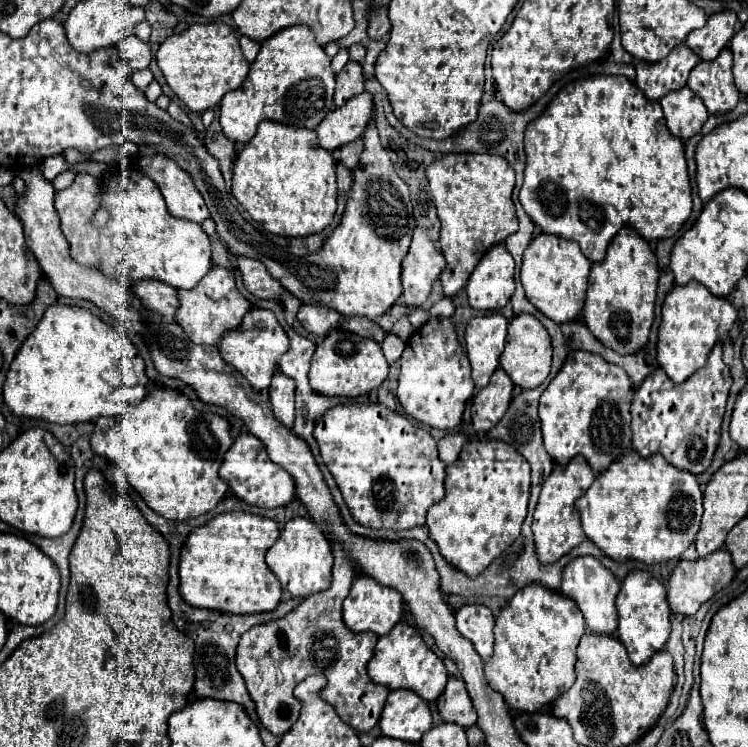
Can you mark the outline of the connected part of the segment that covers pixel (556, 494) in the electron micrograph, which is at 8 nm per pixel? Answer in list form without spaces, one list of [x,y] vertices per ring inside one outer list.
[[[575,457],[567,467],[555,465],[553,473],[547,477],[547,483],[543,483],[539,503],[533,513],[533,525],[531,525],[531,531],[535,537],[535,553],[543,565],[555,563],[559,557],[567,555],[571,549],[575,549],[585,539],[575,501],[585,495],[593,479],[595,479],[595,473],[585,463],[585,459]]]

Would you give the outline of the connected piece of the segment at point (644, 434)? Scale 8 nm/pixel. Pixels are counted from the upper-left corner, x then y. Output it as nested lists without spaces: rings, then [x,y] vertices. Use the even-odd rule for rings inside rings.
[[[715,345],[707,357],[705,367],[695,371],[695,375],[691,375],[681,385],[675,385],[665,375],[663,369],[657,369],[655,373],[651,373],[643,381],[643,385],[635,391],[635,399],[631,405],[631,415],[633,415],[631,429],[633,429],[635,451],[643,457],[651,457],[653,453],[661,453],[677,469],[685,469],[693,475],[705,473],[709,469],[709,465],[713,461],[713,453],[719,445],[721,421],[723,421],[723,413],[725,413],[725,405],[727,405],[729,387],[731,387],[731,373],[729,373],[729,367],[721,359],[721,345]]]

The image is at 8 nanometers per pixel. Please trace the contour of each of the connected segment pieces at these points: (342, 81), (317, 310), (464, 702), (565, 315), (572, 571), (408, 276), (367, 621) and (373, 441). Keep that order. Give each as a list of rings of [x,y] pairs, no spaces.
[[[349,61],[339,73],[337,73],[337,87],[335,87],[335,105],[343,105],[349,97],[365,91],[365,79],[361,71],[361,63]]]
[[[303,303],[299,307],[297,319],[307,331],[317,333],[317,335],[327,335],[331,329],[337,329],[341,315],[337,311],[321,307],[321,305],[305,305]]]
[[[455,677],[449,679],[443,695],[437,699],[437,709],[443,721],[459,723],[463,729],[475,725],[477,721],[477,715],[469,699],[469,693],[465,689],[465,683]]]
[[[541,233],[525,249],[523,265],[521,265],[521,283],[527,299],[543,315],[547,315],[553,323],[567,323],[577,319],[583,309],[589,271],[591,271],[591,261],[579,251],[577,243],[559,239],[557,235]]]
[[[575,557],[563,571],[563,583],[561,583],[561,593],[569,599],[573,599],[587,623],[587,629],[591,633],[603,633],[603,635],[613,635],[617,629],[617,607],[615,607],[615,597],[619,593],[621,581],[607,571],[599,559],[593,557]]]
[[[417,227],[409,253],[401,265],[403,301],[409,307],[421,307],[431,293],[431,283],[445,269],[445,257],[435,249],[423,227]]]
[[[357,577],[343,603],[343,621],[355,633],[371,631],[381,637],[381,635],[387,635],[401,621],[403,611],[405,611],[405,607],[403,607],[401,593],[397,593],[391,587],[381,585],[373,577]]]
[[[381,403],[333,407],[315,425],[315,439],[359,525],[395,531],[421,527],[427,509],[445,497],[445,463],[437,457],[437,441],[409,417]]]

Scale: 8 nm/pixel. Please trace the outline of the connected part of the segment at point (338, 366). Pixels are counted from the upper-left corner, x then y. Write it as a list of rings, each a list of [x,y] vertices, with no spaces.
[[[331,331],[321,345],[317,345],[311,371],[309,385],[319,395],[341,395],[341,397],[357,397],[377,389],[389,373],[389,363],[383,355],[383,349],[373,339],[363,339],[349,331]]]

